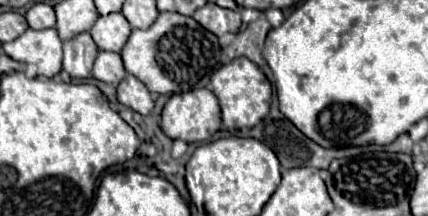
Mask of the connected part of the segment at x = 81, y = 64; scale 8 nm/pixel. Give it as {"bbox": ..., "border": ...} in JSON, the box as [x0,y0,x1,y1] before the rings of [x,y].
{"bbox":[63,32,99,80],"border":[[[89,32],[77,34],[71,40],[65,40],[63,42],[63,70],[71,78],[85,80],[91,74],[97,52],[99,52],[99,48],[93,42]]]}

